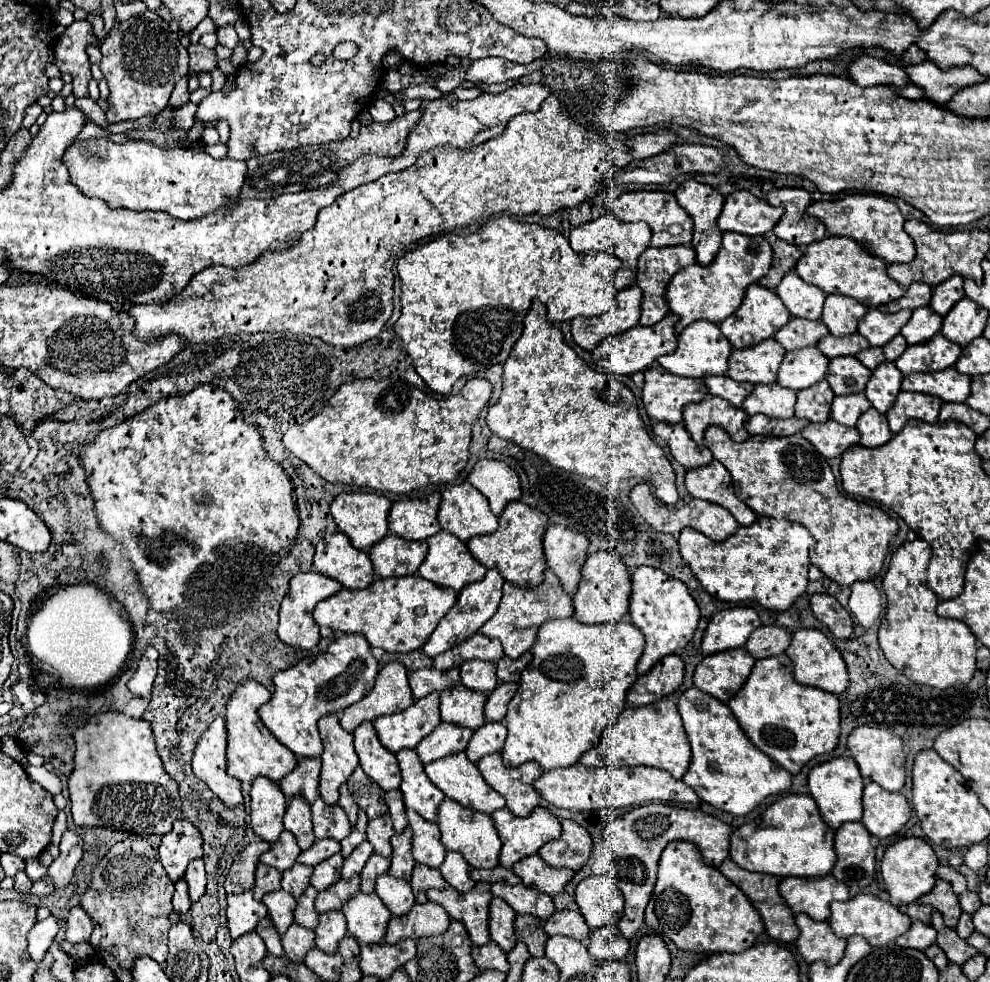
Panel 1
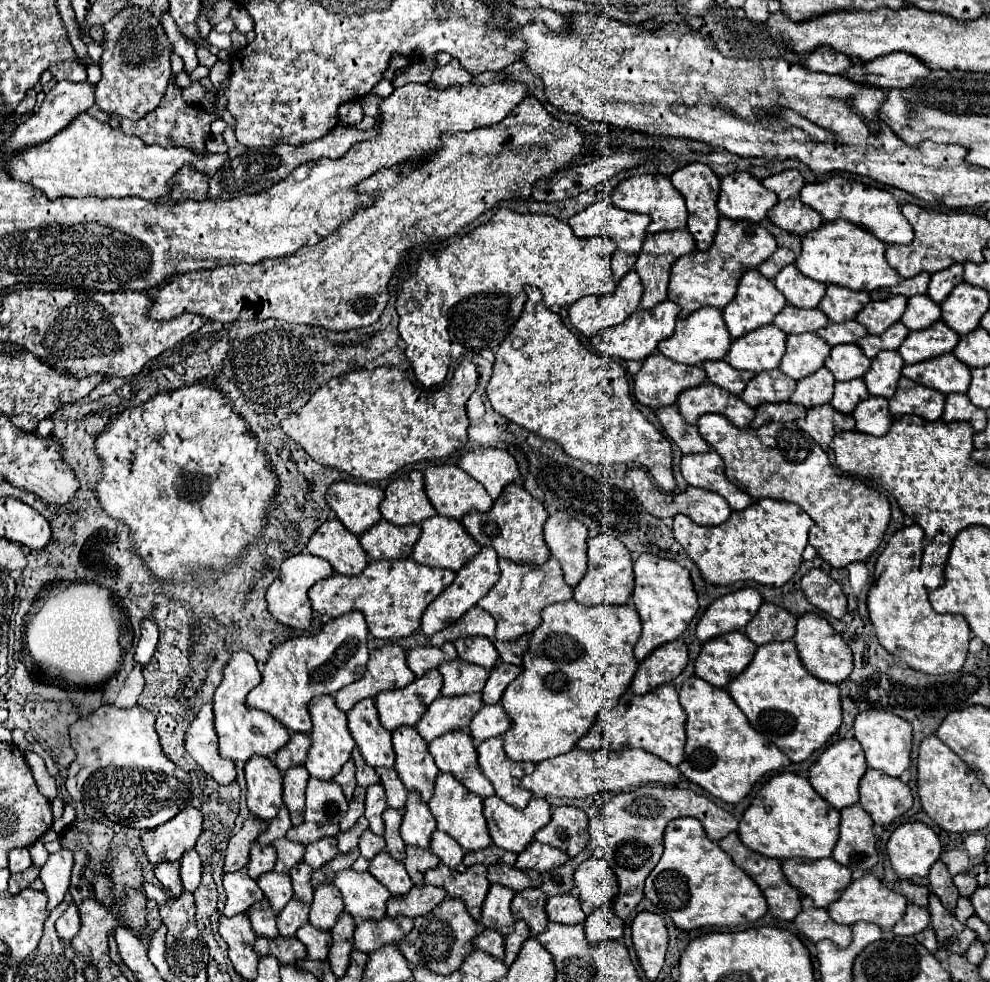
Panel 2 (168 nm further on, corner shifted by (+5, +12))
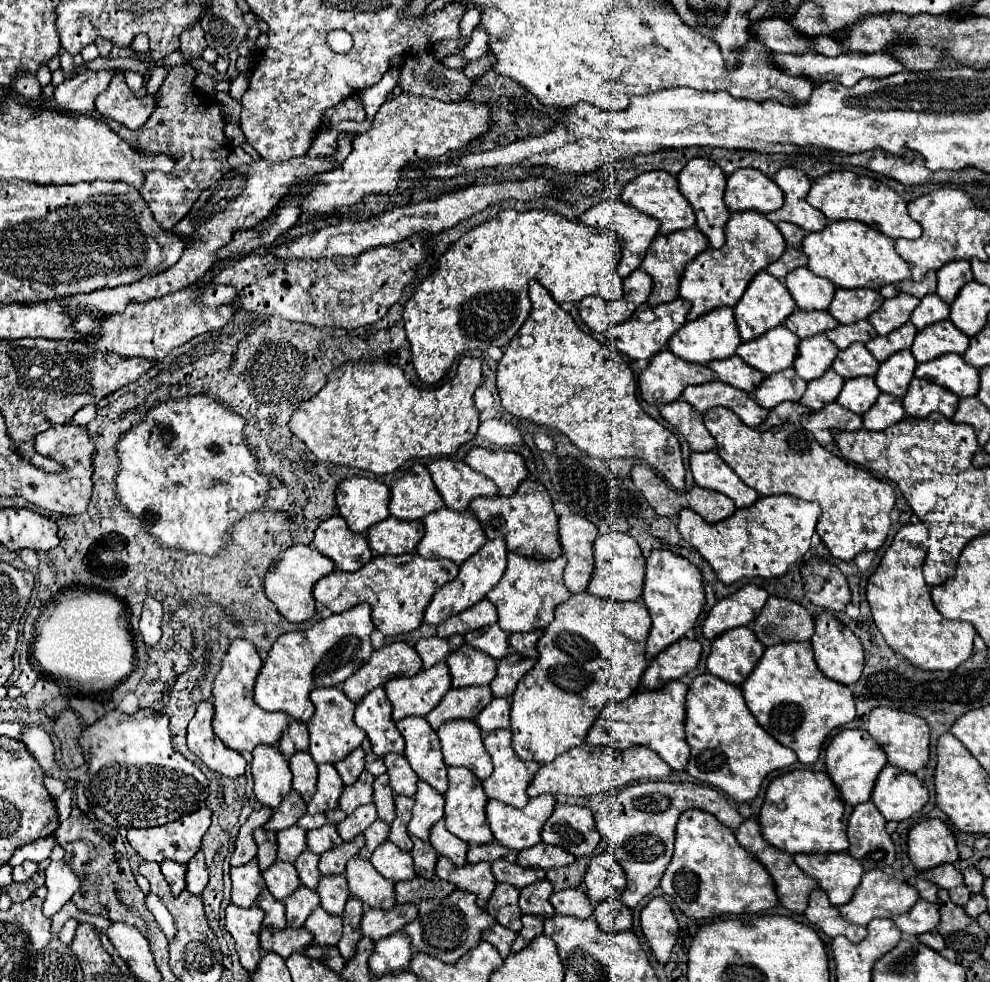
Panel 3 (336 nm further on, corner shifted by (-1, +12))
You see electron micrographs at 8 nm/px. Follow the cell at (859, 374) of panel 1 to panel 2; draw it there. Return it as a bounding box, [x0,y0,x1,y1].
[825,344,871,380]

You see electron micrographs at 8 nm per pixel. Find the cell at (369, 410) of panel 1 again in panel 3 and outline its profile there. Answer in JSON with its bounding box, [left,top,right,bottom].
[289,358,481,474]

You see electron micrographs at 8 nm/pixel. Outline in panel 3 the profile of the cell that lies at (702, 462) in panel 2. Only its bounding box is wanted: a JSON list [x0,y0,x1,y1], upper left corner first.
[691,450,759,508]

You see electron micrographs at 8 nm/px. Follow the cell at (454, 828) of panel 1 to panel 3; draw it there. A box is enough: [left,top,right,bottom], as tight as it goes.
[445,768,493,846]

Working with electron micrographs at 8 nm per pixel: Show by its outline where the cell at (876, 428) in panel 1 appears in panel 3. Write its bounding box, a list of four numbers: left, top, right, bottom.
[863,392,905,430]

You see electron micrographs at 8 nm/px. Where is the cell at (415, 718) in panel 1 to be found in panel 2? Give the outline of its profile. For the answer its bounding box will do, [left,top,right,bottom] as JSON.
[375,670,443,732]

